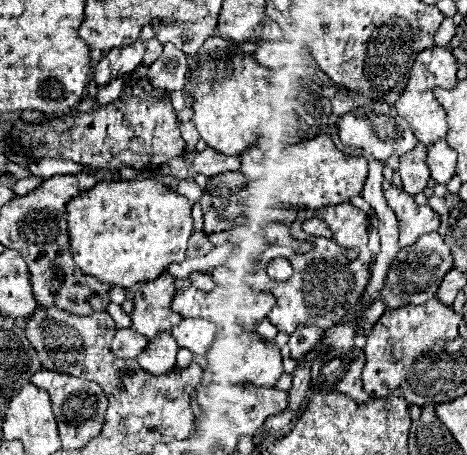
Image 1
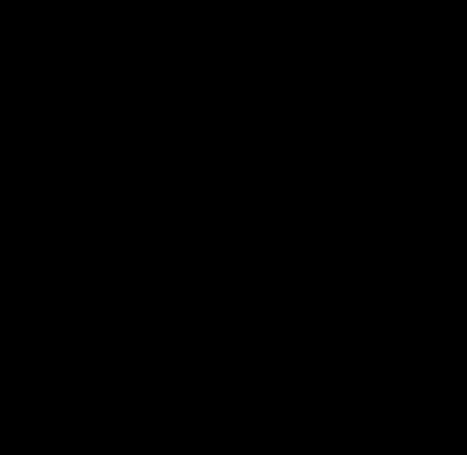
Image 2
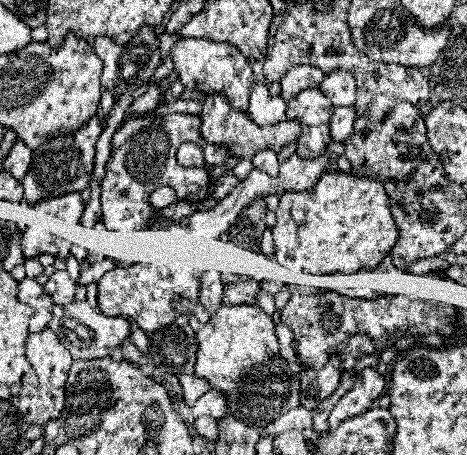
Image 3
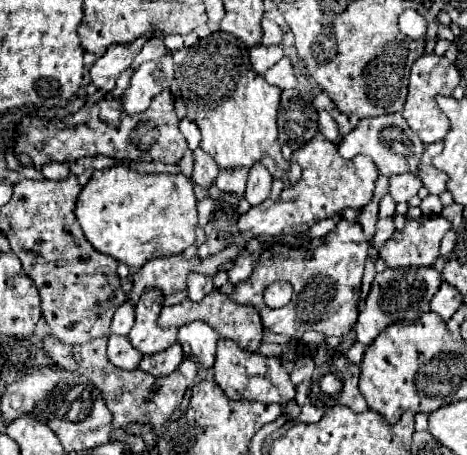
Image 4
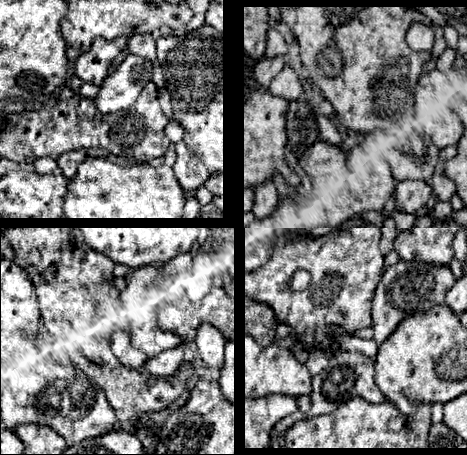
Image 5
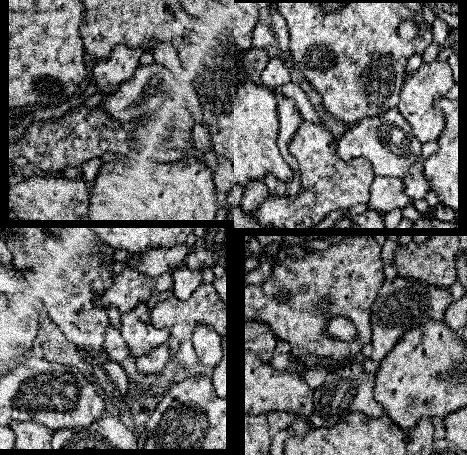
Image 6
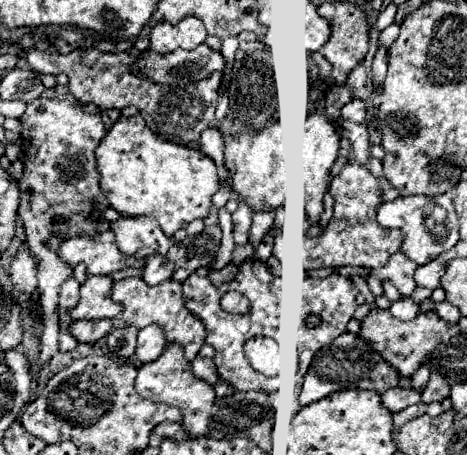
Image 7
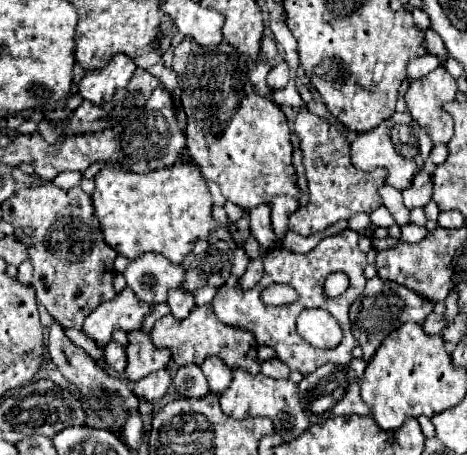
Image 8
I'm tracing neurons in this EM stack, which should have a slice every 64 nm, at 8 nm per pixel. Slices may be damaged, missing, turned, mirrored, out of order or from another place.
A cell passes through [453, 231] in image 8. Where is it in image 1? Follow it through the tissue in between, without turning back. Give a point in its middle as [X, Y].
[415, 220]

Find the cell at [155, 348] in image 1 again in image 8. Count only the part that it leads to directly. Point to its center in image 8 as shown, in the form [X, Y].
[152, 389]

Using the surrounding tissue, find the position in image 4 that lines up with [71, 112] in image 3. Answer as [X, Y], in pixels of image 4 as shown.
[392, 341]

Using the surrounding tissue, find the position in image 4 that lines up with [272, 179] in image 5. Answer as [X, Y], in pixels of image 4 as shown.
[266, 170]

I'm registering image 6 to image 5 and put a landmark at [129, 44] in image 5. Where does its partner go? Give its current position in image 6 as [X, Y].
[149, 49]

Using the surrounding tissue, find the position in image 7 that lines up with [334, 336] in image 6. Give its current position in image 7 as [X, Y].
[260, 360]

